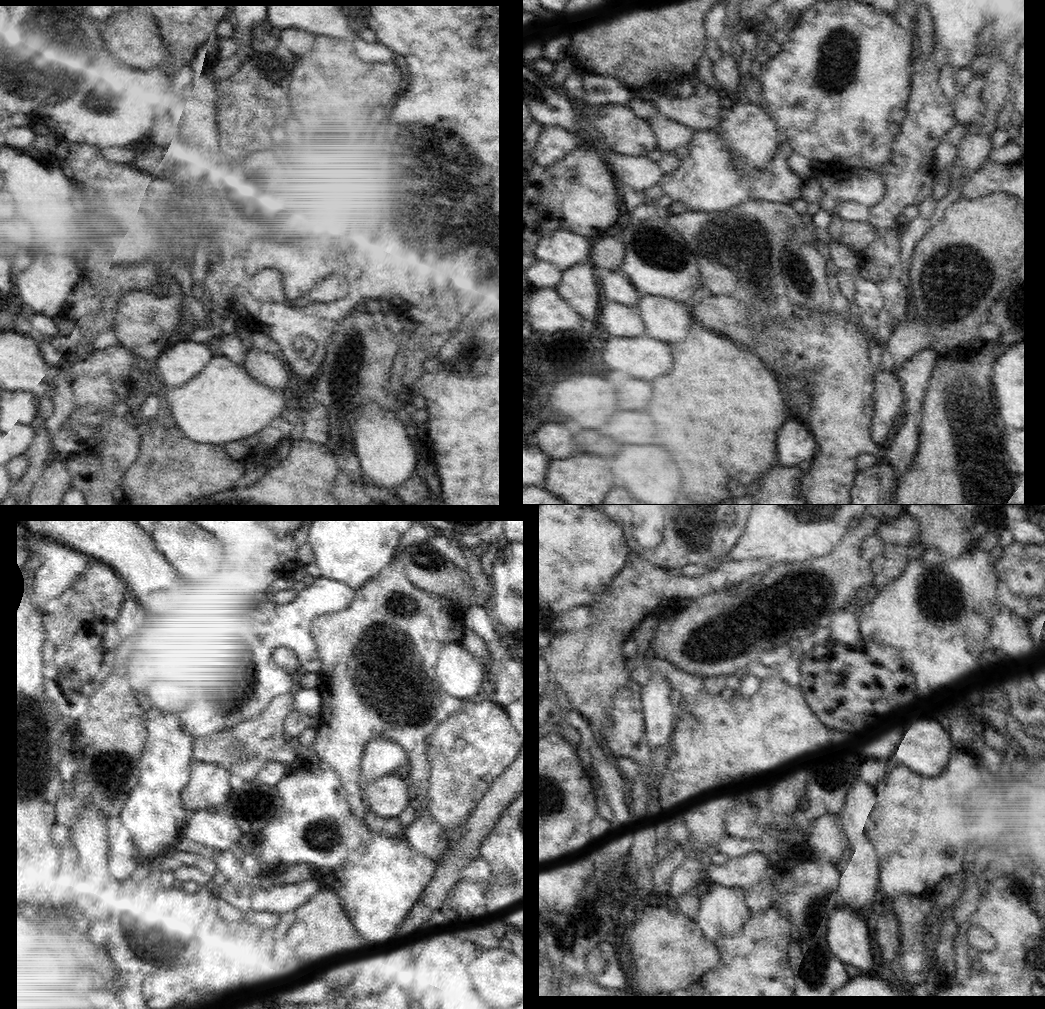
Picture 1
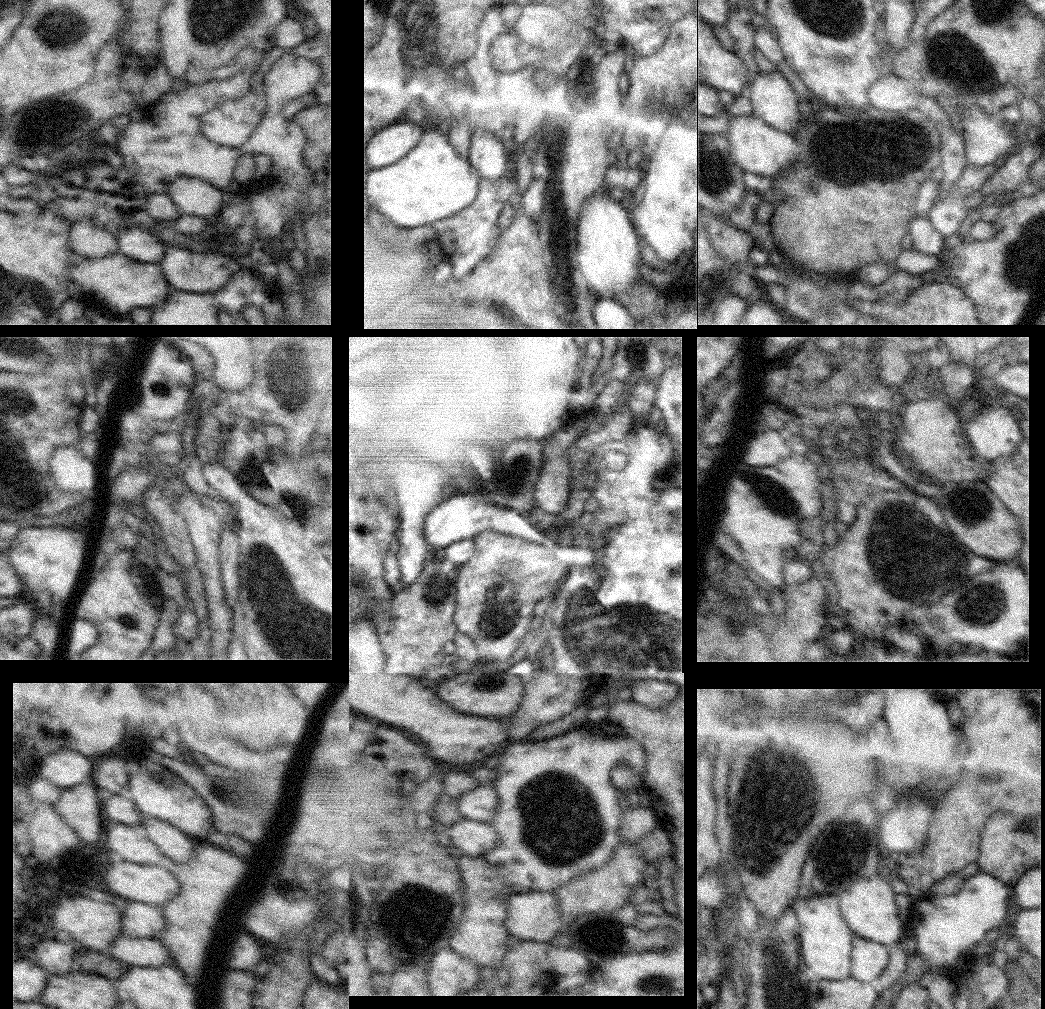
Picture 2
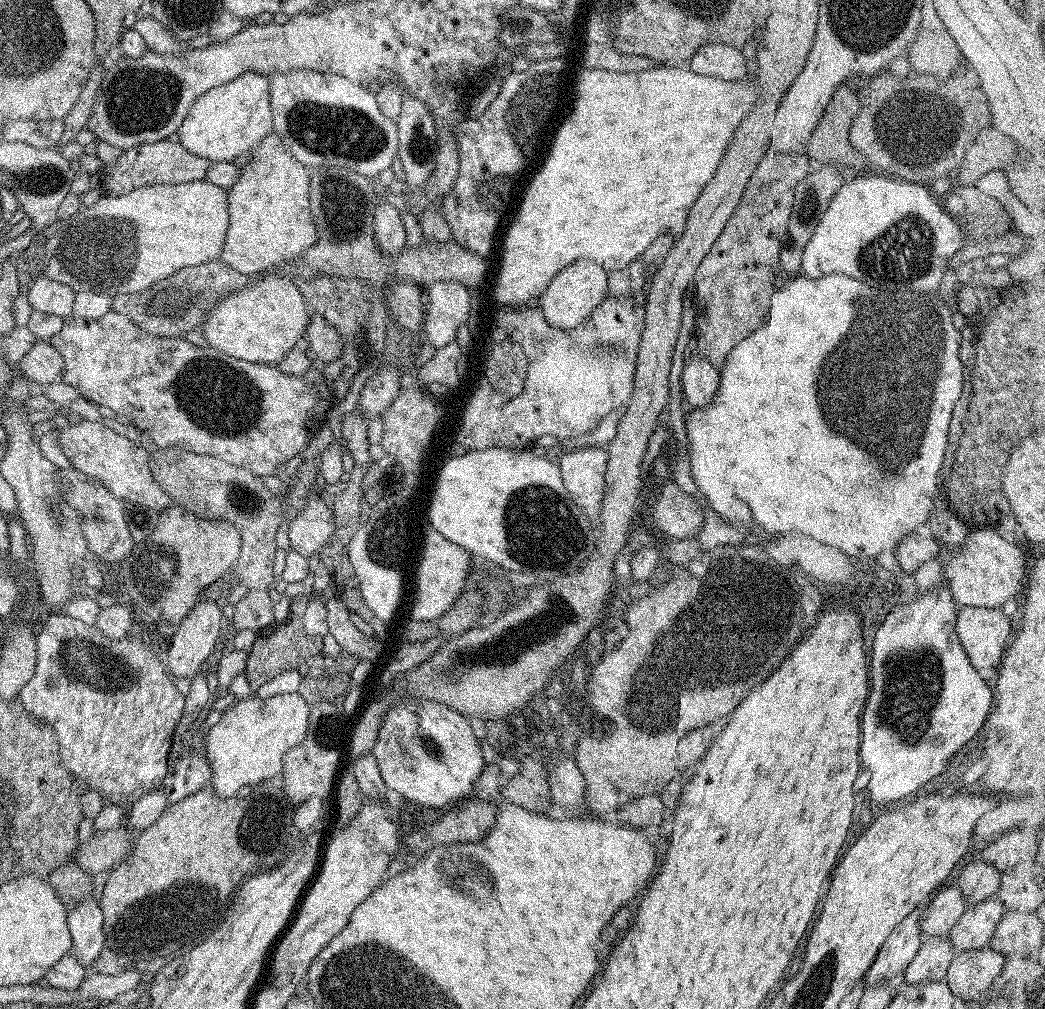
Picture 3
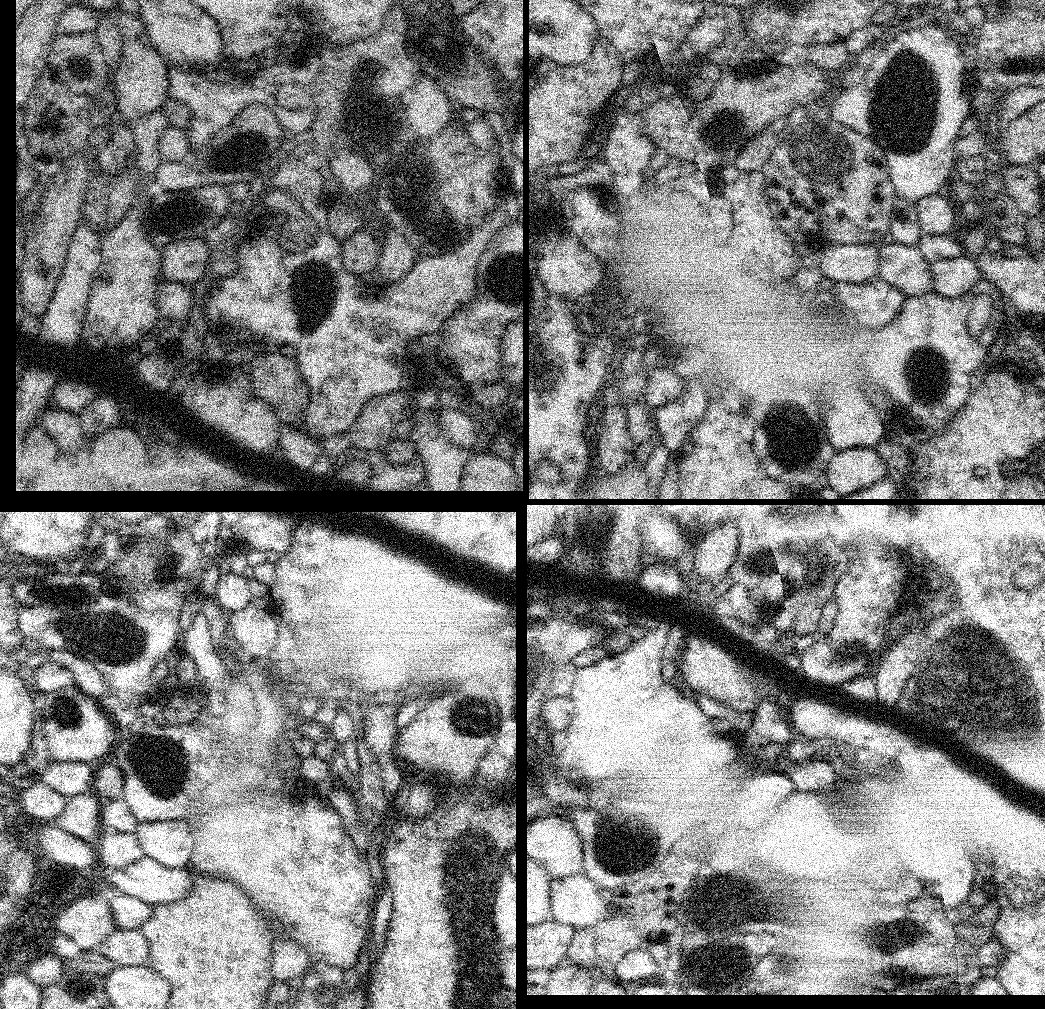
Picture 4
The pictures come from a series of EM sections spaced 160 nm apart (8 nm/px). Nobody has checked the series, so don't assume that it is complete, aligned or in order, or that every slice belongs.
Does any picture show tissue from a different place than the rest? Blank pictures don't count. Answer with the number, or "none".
3

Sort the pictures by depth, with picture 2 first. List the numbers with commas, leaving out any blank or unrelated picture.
2, 1, 4

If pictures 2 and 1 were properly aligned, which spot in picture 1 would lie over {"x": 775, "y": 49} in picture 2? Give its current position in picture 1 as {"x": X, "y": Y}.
{"x": 105, "y": 994}

